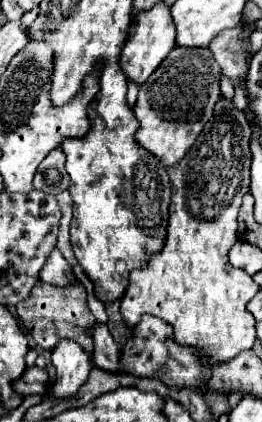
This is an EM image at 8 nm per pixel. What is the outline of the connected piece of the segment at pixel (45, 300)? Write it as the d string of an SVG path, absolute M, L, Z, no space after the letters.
M42 280L32 288L28 300L16 304L16 312L22 320L22 324L28 328L28 332L32 334L32 338L38 342L38 346L42 346L44 350L52 350L56 346L56 340L62 338L70 338L76 340L84 350L92 352L92 340L84 334L84 324L94 324L96 318L90 314L88 304L86 304L86 290L82 284L76 286L66 286L66 288L58 288L58 286L50 286L44 284Z

